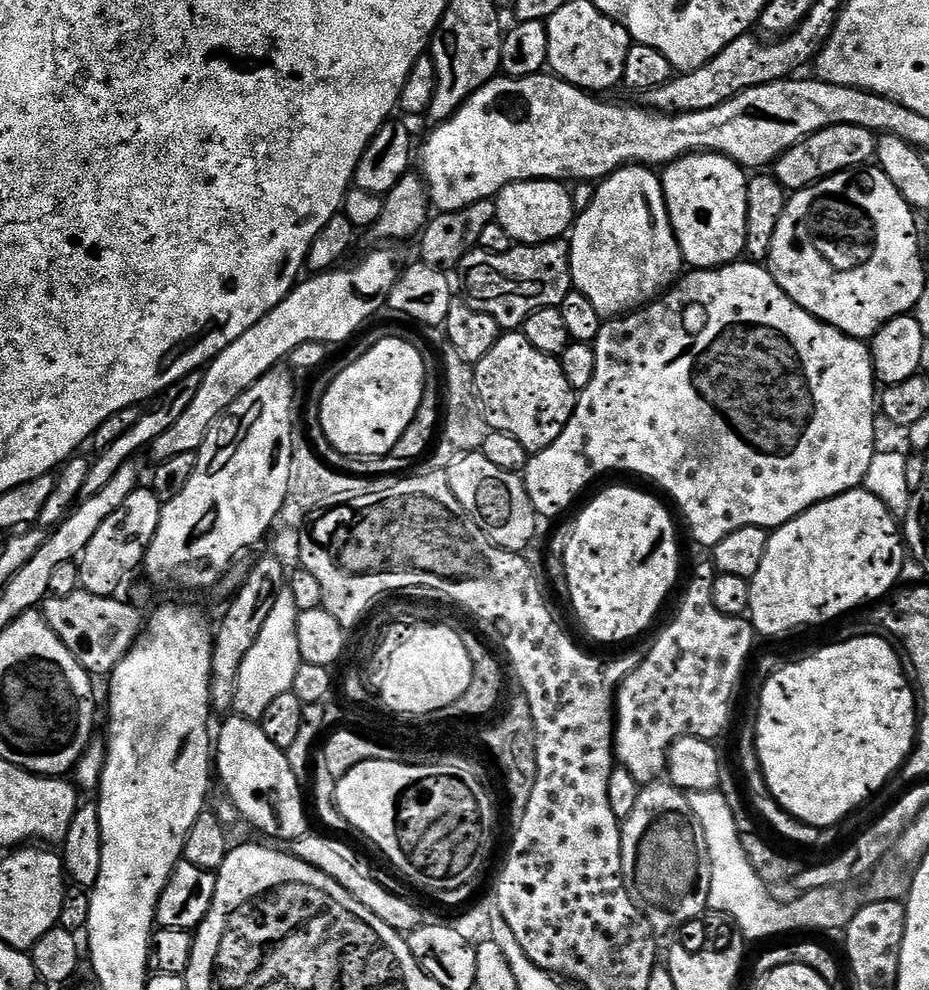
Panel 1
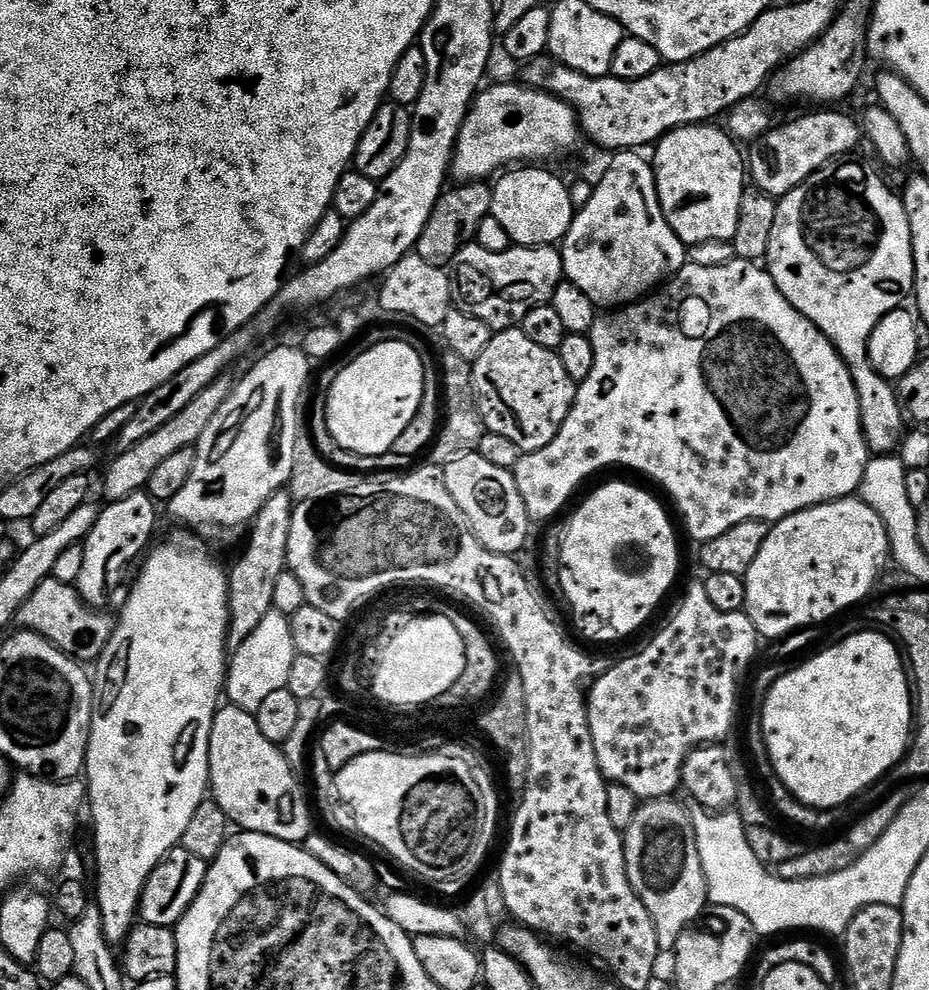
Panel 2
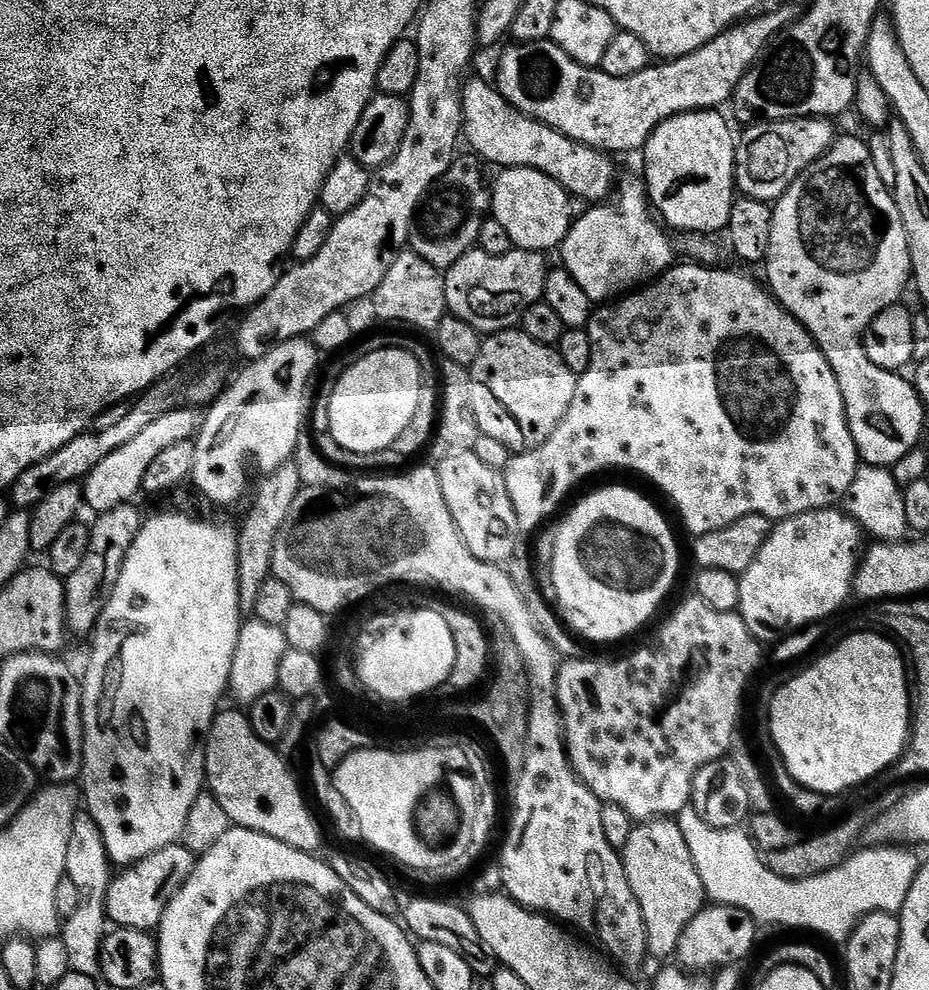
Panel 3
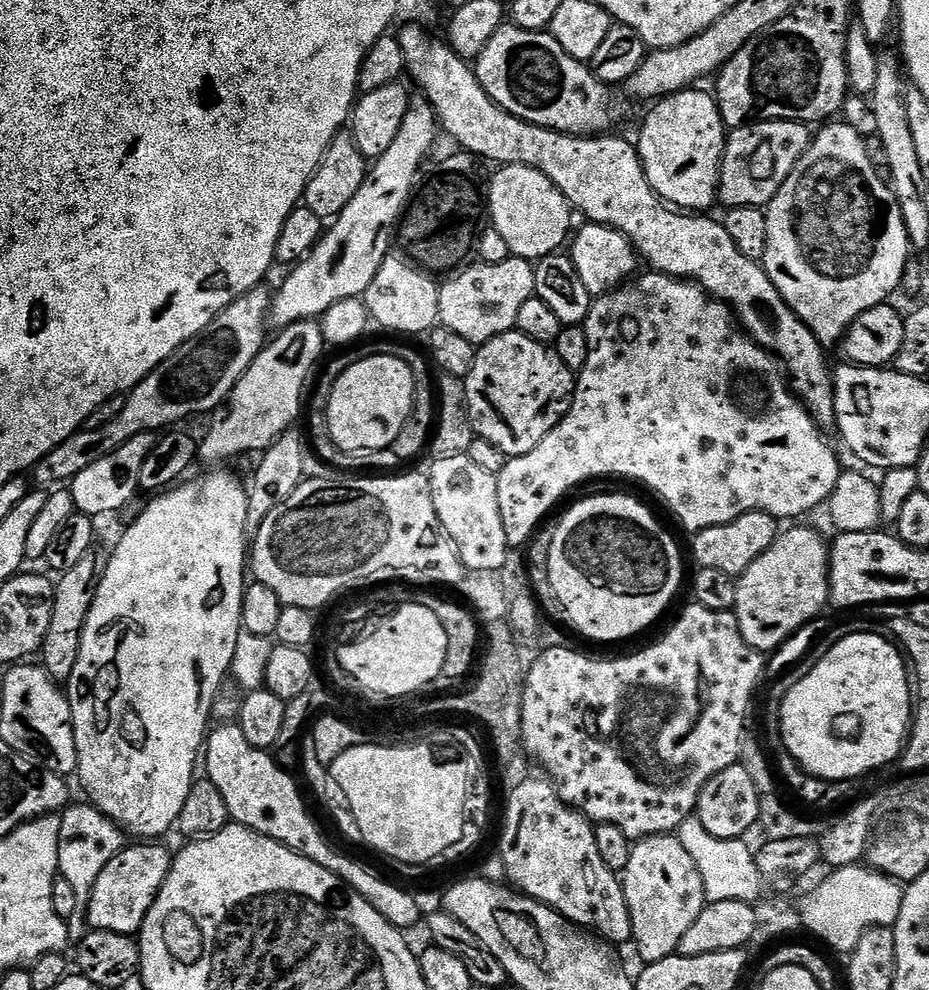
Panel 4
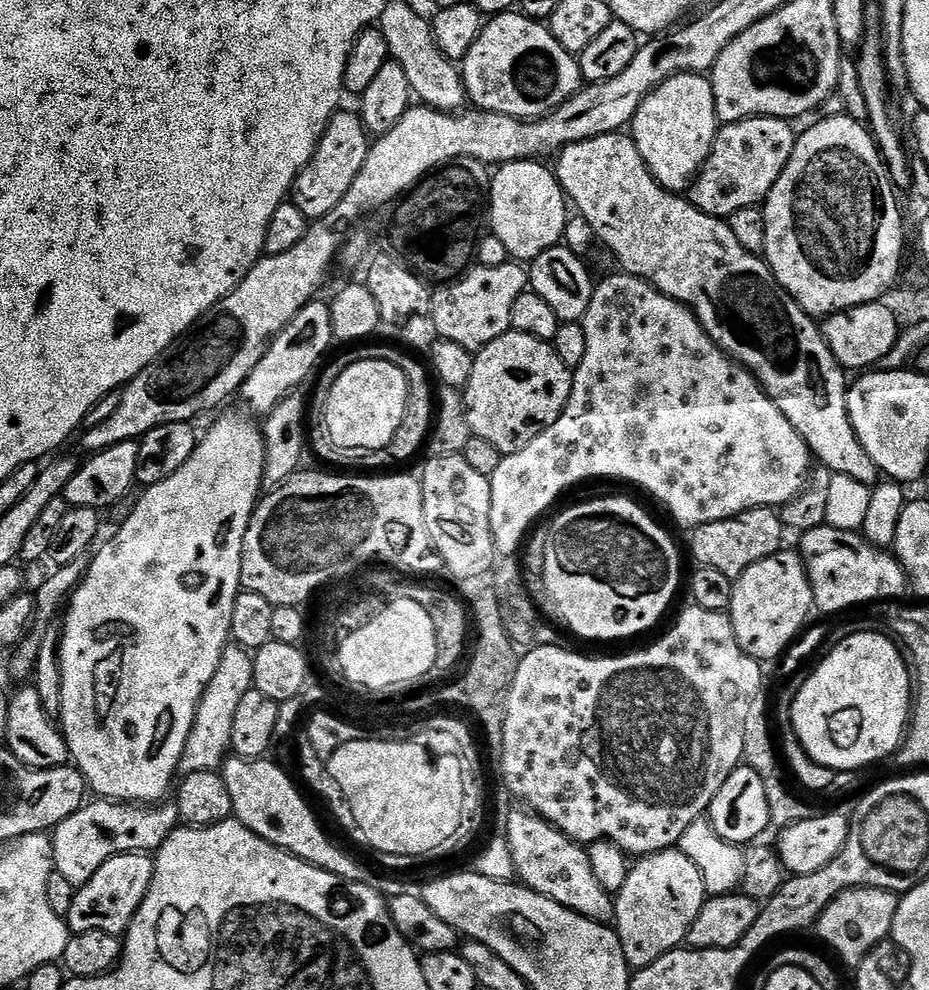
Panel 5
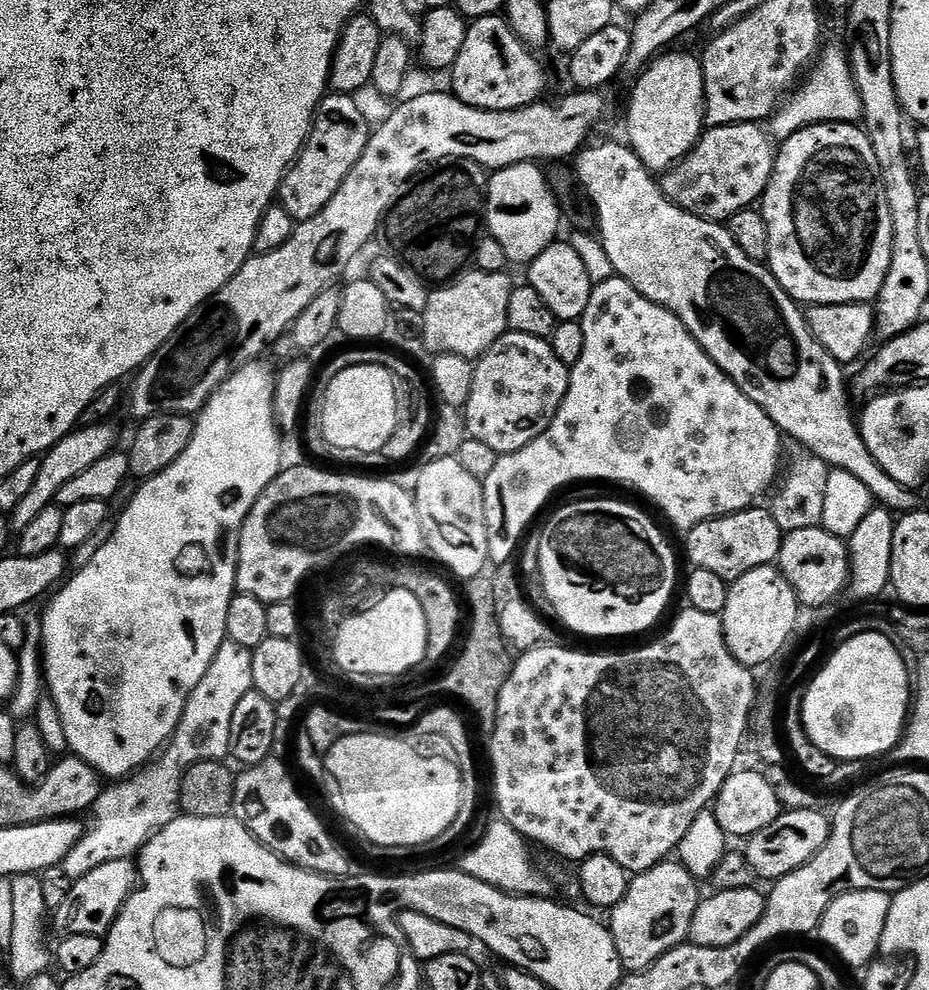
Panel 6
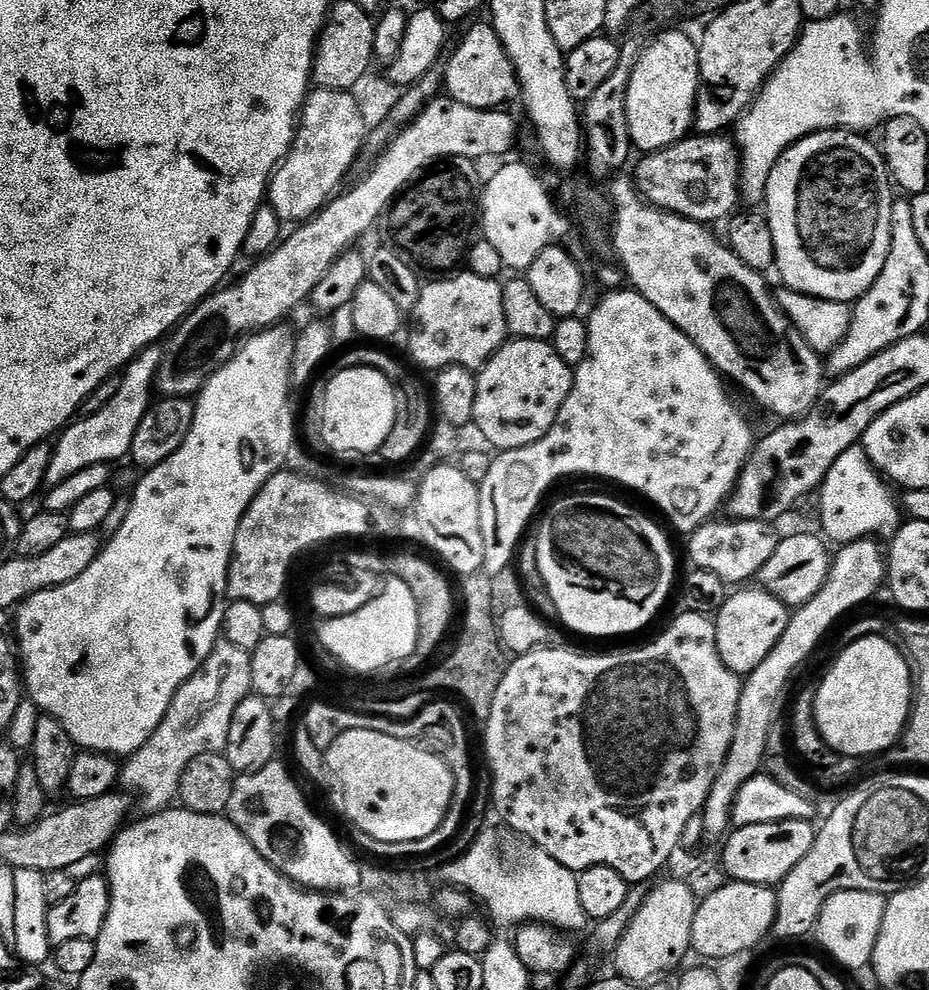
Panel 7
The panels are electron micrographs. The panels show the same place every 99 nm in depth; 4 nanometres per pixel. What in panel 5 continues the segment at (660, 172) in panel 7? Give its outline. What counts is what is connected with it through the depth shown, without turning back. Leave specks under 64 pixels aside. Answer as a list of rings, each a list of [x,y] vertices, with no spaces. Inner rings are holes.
[[[752,116],[748,120],[739,120],[733,124],[723,125],[717,131],[710,154],[701,166],[699,174],[687,189],[687,199],[698,210],[711,216],[727,218],[734,210],[746,210],[763,205],[767,200],[774,182],[786,170],[786,162],[790,162],[790,154],[796,145],[797,133],[792,132],[793,125],[787,120],[779,120],[773,116]]]

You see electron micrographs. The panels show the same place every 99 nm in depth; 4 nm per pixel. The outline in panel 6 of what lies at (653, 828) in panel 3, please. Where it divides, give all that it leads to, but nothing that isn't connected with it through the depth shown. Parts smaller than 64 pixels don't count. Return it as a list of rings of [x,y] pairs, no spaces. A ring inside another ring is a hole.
[[[665,862],[631,877],[626,898],[622,898],[622,902],[618,902],[618,906],[610,912],[614,946],[618,946],[618,958],[624,966],[625,973],[646,971],[651,964],[658,962],[658,958],[662,958],[662,954],[674,950],[688,940],[690,922],[702,899],[702,893],[696,887],[696,877],[691,876],[679,862]]]

